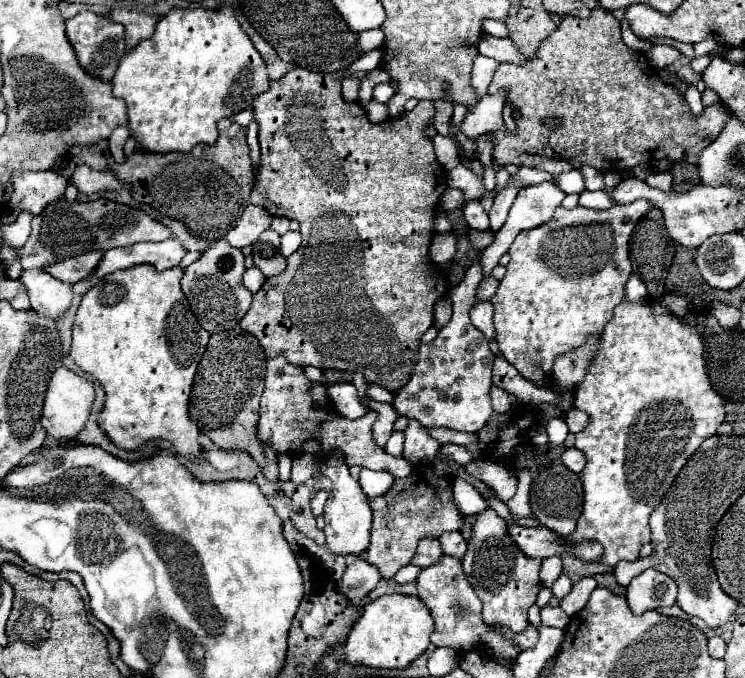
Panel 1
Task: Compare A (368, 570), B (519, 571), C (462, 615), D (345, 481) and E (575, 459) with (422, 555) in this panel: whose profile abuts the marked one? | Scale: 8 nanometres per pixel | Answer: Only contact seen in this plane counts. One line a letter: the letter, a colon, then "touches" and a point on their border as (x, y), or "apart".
A: apart
B: apart
C: touches (434, 564)
D: apart
E: apart

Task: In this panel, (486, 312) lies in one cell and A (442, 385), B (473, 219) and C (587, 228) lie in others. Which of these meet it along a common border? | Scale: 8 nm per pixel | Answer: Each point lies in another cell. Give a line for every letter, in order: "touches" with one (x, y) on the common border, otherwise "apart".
A: touches (474, 324)
B: apart
C: touches (493, 318)

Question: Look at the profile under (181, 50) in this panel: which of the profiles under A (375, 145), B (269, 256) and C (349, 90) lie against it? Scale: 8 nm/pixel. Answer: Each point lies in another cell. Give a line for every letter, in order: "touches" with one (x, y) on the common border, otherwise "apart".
A: touches (260, 93)
B: apart
C: apart

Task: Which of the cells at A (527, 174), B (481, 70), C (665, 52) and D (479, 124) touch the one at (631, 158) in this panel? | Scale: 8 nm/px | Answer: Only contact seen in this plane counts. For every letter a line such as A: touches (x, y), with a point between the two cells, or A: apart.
A: touches (537, 168)
B: touches (493, 74)
C: touches (650, 63)
D: touches (504, 95)

